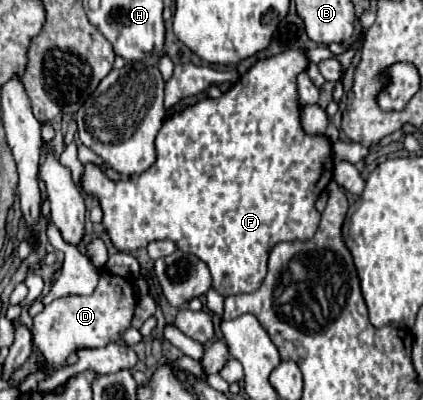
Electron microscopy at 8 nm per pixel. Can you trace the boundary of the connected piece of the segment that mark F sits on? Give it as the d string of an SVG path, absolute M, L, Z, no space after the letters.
M287 50L275 58L265 58L241 76L221 98L205 98L165 120L155 138L157 160L139 176L129 180L109 180L93 164L83 164L81 186L99 200L103 226L115 248L133 252L147 248L153 240L173 240L179 250L201 258L213 276L213 288L223 296L253 292L267 274L267 260L279 242L307 242L319 226L315 210L317 196L333 176L331 142L325 136L309 136L299 124L299 100L295 76L307 68L301 50Z

